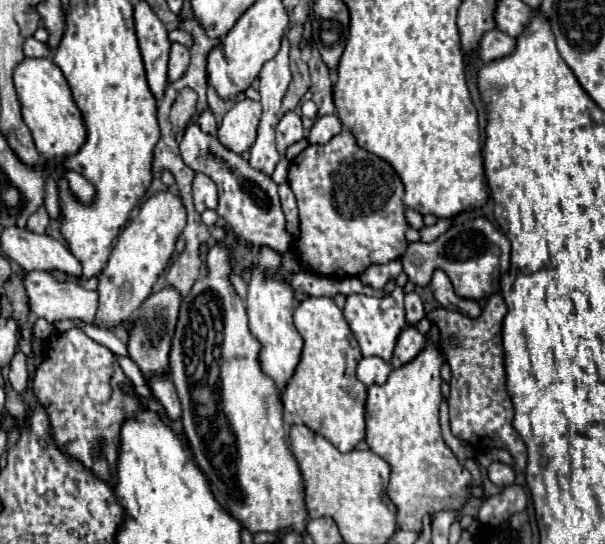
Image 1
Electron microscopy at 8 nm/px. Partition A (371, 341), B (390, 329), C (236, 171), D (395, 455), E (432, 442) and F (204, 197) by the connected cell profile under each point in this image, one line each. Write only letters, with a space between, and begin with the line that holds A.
A B
C
D E
F

